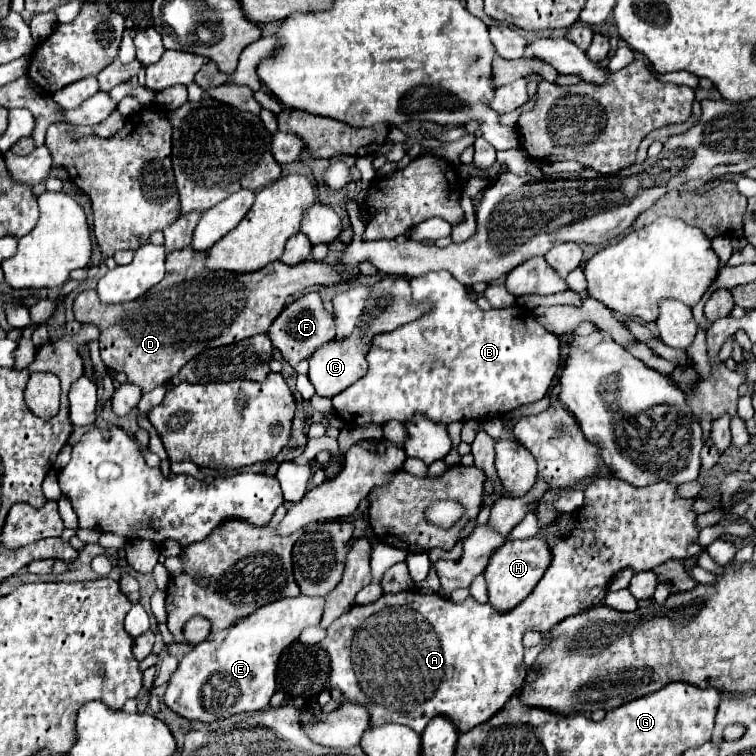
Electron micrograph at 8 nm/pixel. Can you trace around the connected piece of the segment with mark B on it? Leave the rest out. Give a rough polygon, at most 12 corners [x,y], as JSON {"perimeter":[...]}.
{"perimeter":[[445,270],[333,398],[347,424],[503,416],[541,400],[559,338],[479,310]]}

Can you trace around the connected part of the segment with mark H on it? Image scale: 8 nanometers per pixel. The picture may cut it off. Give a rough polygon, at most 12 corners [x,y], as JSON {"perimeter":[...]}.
{"perimeter":[[545,538],[505,540],[485,568],[489,604],[515,608],[551,564]]}

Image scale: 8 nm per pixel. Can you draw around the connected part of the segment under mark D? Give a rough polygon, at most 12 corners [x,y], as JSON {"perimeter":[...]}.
{"perimeter":[[191,248],[133,302],[75,298],[101,360],[149,392],[199,352],[267,332],[337,266],[207,270]]}

